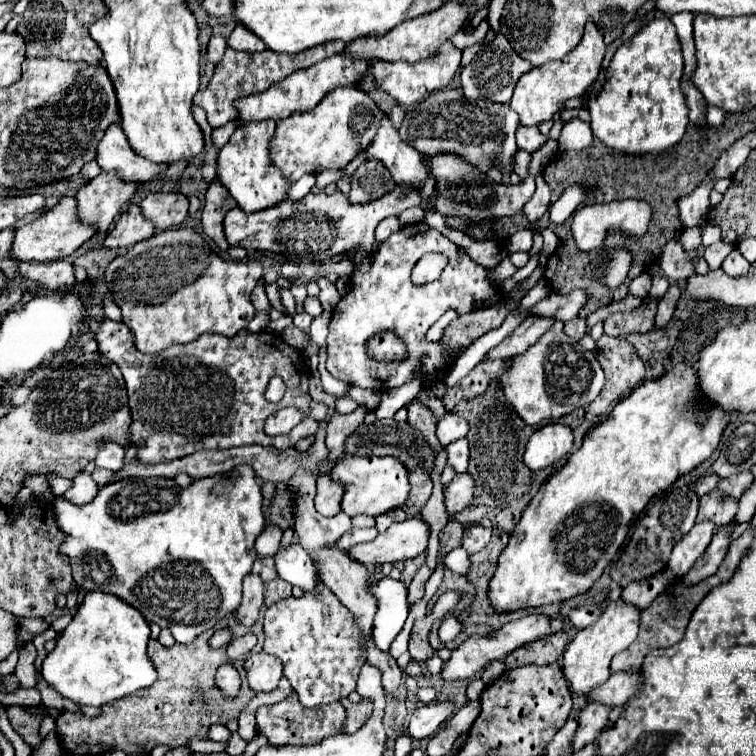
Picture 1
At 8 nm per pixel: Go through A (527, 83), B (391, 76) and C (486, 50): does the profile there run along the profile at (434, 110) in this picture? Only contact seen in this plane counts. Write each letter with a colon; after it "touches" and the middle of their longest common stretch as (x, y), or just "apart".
A: touches (515, 112)
B: touches (427, 95)
C: touches (479, 99)

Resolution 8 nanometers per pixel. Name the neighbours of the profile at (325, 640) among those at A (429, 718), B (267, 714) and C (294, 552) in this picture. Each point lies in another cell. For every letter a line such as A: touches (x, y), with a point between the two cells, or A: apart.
A: apart
B: touches (313, 707)
C: touches (312, 588)

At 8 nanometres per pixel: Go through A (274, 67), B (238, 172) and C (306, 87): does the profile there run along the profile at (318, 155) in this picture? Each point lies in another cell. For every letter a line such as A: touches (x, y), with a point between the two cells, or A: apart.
A: apart
B: touches (271, 158)
C: touches (318, 102)

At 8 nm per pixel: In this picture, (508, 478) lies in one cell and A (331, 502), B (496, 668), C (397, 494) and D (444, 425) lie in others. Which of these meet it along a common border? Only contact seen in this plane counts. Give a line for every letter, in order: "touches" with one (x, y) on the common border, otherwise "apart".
A: apart
B: apart
C: apart
D: touches (464, 419)

